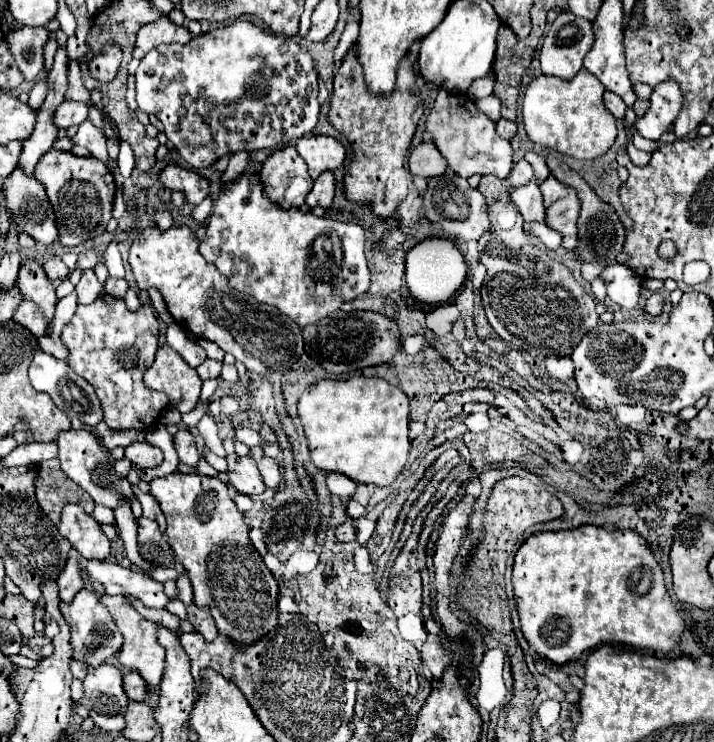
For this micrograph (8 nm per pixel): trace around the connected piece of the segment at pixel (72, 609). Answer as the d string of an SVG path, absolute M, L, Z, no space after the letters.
M80 590L72 602L60 602L60 612L72 630L72 658L80 660L88 666L100 666L110 656L114 656L122 646L122 634L118 632L112 616L108 614L106 606L100 602L100 596L90 590Z

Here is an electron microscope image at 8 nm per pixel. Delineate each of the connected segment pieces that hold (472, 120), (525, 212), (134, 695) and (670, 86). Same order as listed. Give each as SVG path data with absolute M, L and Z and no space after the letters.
M440 88L434 108L426 118L426 130L432 134L436 148L458 176L470 178L474 174L492 174L498 178L508 178L514 164L510 140L496 134L496 124L476 108L468 94L452 94Z
M536 180L528 182L528 186L524 186L524 188L520 186L520 188L512 190L510 196L526 222L544 222L546 212L542 206L542 194L540 194Z
M126 672L126 676L124 676L124 688L126 688L130 700L144 700L146 694L148 694L146 692L148 684L144 682L144 678L138 672Z
M676 80L660 82L652 96L648 112L636 120L636 128L640 136L648 140L658 140L666 130L672 128L680 108L684 106L684 92Z

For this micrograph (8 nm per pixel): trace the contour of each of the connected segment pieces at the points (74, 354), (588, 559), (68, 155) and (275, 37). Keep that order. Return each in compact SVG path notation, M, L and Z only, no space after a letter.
M102 296L88 306L78 306L72 320L62 330L62 342L70 350L68 366L94 388L104 406L104 422L112 430L140 430L152 428L162 412L168 408L170 398L162 392L150 390L142 376L154 362L158 348L158 320L150 306L130 312L124 300Z
M584 524L572 530L536 532L516 552L512 584L524 638L542 658L548 658L554 664L576 660L586 650L606 642L670 652L684 632L684 618L678 614L668 592L664 594L664 572L654 558L648 540L634 530L606 530L596 524Z
M52 148L44 154L44 158L40 158L34 170L34 178L42 182L48 192L60 230L60 242L64 246L78 246L106 232L106 224L112 218L112 202L116 192L116 184L106 162L94 156L78 158L72 152Z
M236 20L230 26L210 30L202 36L194 36L188 44L162 44L162 46L156 46L150 54L146 54L140 62L140 66L138 66L138 72L136 72L136 102L138 102L140 110L144 110L146 114L154 114L164 124L164 134L176 146L180 156L192 168L200 170L200 168L208 168L210 164L214 164L218 158L222 158L226 154L234 154L234 152L240 152L240 150L250 152L250 150L260 150L260 148L272 148L274 150L280 144L296 142L304 134L312 132L314 126L318 124L318 114L320 114L318 72L316 72L316 64L314 64L310 52L304 50L294 38L284 38L280 34L266 32L266 30L262 30L260 26L256 26L248 20Z

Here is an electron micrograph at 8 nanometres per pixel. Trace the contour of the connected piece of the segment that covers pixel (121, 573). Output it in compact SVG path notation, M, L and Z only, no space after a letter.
M88 562L88 574L104 586L106 594L128 594L138 598L148 608L166 608L170 602L164 594L164 584L148 578L138 568L124 568L116 562Z

